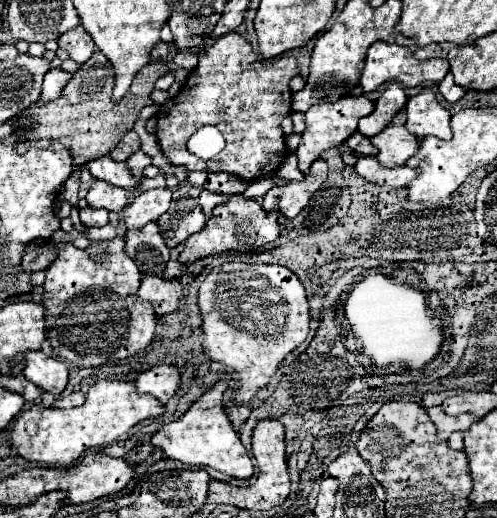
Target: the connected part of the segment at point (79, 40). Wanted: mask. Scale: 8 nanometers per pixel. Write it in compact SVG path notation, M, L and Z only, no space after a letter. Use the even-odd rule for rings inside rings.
M81 25L63 33L57 39L57 43L61 49L65 49L69 53L69 59L73 59L77 63L85 63L95 51L95 43L91 41L91 35Z

